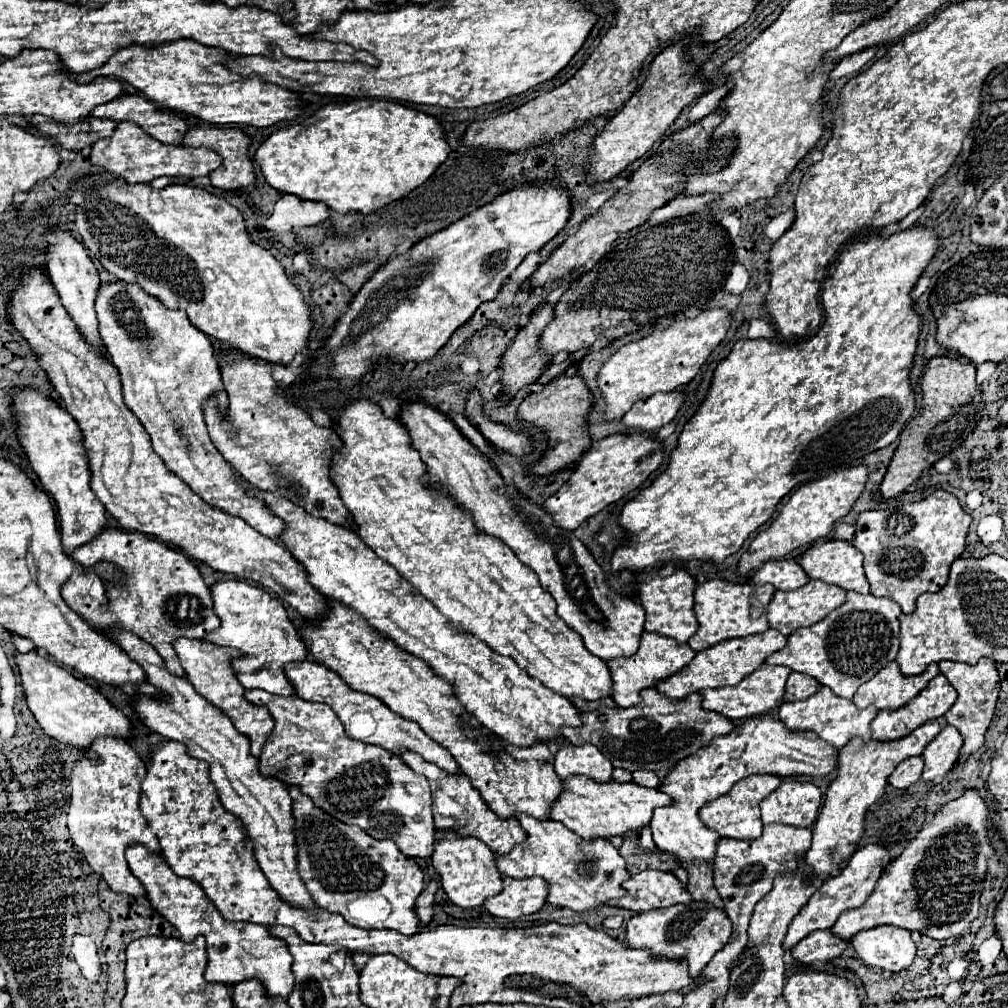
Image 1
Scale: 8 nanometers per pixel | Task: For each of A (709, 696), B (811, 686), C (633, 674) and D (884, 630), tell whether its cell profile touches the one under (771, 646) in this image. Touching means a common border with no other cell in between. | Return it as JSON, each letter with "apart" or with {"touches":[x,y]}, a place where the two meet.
{"A":{"touches":[735,684]},"B":"apart","C":{"touches":[677,672]},"D":{"touches":[777,650]}}

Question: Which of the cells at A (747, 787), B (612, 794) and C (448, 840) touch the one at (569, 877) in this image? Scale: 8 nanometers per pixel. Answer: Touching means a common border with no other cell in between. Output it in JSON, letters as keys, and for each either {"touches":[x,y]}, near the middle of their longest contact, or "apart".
{"A":"apart","B":{"touches":[575,832]},"C":{"touches":[496,866]}}

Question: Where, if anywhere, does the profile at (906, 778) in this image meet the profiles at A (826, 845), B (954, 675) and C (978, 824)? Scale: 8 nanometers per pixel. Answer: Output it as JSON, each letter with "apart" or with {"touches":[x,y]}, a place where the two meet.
{"A":{"touches":[900,762]},"B":"apart","C":"apart"}

